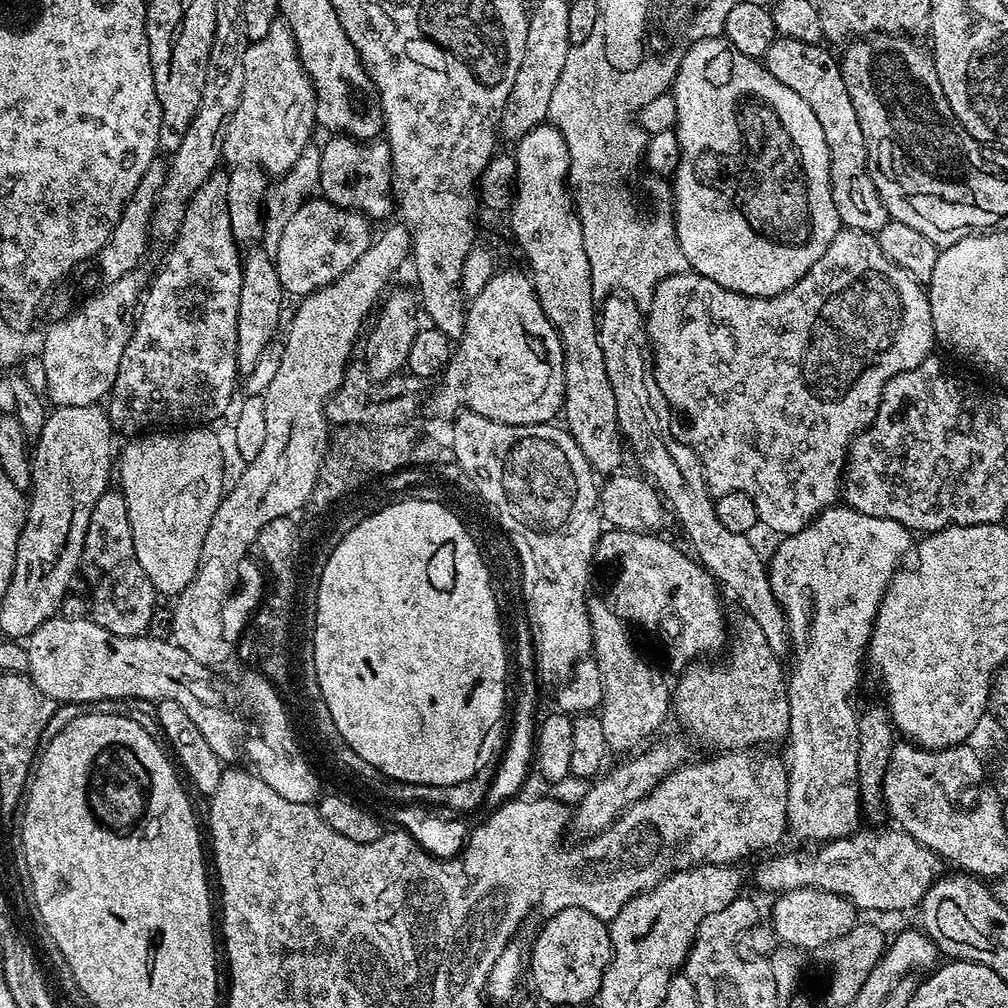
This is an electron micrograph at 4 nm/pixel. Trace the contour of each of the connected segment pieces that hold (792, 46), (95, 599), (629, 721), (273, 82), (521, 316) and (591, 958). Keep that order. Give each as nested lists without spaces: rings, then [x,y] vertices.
[[[778,38],[770,50],[766,50],[762,63],[774,78],[778,78],[778,82],[782,82],[782,86],[790,86],[790,90],[794,90],[810,110],[814,110],[814,118],[818,118],[822,125],[822,134],[826,134],[826,146],[830,146],[832,155],[830,190],[841,225],[859,232],[880,232],[890,217],[868,173],[866,138],[862,126],[858,126],[858,114],[854,114],[854,102],[846,90],[837,57],[835,60],[820,44]]]
[[[109,490],[94,502],[94,510],[90,514],[90,526],[86,526],[86,542],[80,555],[79,575],[84,575],[88,583],[88,592],[92,595],[92,612],[90,619],[98,626],[110,630],[110,634],[119,636],[142,636],[149,631],[152,615],[157,612],[158,593],[146,578],[146,570],[138,563],[138,554],[134,554],[134,534],[130,534],[130,514],[126,510],[126,498],[119,490]]]
[[[596,618],[592,621],[594,659],[604,683],[598,715],[609,749],[613,753],[631,753],[645,743],[643,740],[647,736],[654,735],[663,726],[667,716],[669,718],[670,688],[668,684],[664,685],[659,670],[648,664],[647,658],[632,645],[632,636],[628,633],[629,625],[623,619],[611,619]]]
[[[277,18],[274,26],[262,38],[249,43],[244,55],[246,82],[242,82],[242,102],[230,118],[230,126],[224,139],[224,159],[227,164],[248,164],[267,173],[269,177],[279,178],[298,161],[299,155],[313,143],[312,131],[317,131],[316,92],[310,78],[300,61],[290,25],[283,18]]]
[[[497,271],[490,282],[486,282],[482,294],[471,297],[464,313],[464,332],[455,345],[452,359],[439,377],[440,385],[432,396],[434,415],[452,418],[461,410],[467,410],[482,414],[482,418],[510,426],[550,424],[561,415],[564,407],[562,342],[538,302],[531,279],[521,272]]]
[[[581,908],[553,911],[531,941],[530,980],[548,1004],[584,1004],[600,995],[604,971],[612,960],[608,924]]]

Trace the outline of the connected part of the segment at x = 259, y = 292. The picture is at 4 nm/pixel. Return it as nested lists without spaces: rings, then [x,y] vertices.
[[[252,242],[243,251],[241,257],[242,287],[238,300],[238,350],[236,351],[237,371],[250,374],[257,366],[260,356],[269,344],[279,322],[282,302],[286,293],[278,279],[275,259],[263,245]]]

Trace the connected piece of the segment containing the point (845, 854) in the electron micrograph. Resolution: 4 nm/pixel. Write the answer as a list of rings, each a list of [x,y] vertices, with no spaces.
[[[864,828],[842,839],[825,841],[817,847],[817,852],[798,850],[768,858],[757,866],[754,880],[758,887],[771,894],[800,888],[824,889],[846,897],[863,911],[913,909],[941,873],[942,862],[908,832],[889,829]]]

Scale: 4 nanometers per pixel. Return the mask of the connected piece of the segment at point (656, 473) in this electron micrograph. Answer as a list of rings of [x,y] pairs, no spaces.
[[[604,298],[598,312],[597,328],[599,330],[599,345],[606,363],[606,374],[610,386],[614,389],[616,420],[619,422],[621,435],[639,464],[640,469],[657,488],[665,503],[674,510],[679,524],[682,526],[698,562],[711,574],[719,585],[725,586],[736,596],[743,607],[743,613],[751,616],[762,628],[768,646],[776,656],[784,658],[789,655],[790,641],[788,638],[788,623],[784,612],[776,598],[768,580],[767,563],[761,558],[755,546],[748,540],[746,534],[734,534],[722,525],[717,516],[717,510],[712,493],[705,481],[703,464],[698,461],[695,453],[686,453],[685,445],[675,442],[672,434],[672,409],[669,407],[657,386],[655,371],[651,367],[648,355],[648,337],[646,320],[641,307],[630,299]]]

